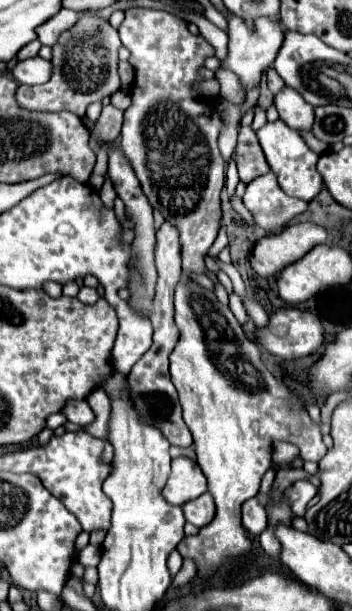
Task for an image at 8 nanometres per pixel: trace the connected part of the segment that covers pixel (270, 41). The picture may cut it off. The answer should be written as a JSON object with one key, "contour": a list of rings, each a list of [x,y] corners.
{"contour":[[[230,17],[230,21],[228,21],[228,55],[220,61],[220,69],[230,69],[232,73],[236,73],[240,77],[240,85],[242,85],[244,93],[248,93],[252,87],[256,87],[260,83],[264,71],[276,59],[282,41],[284,41],[284,31],[282,31],[280,23],[260,17],[260,21],[256,21],[256,31],[252,33],[244,25],[244,21],[240,21],[240,17]]]}

